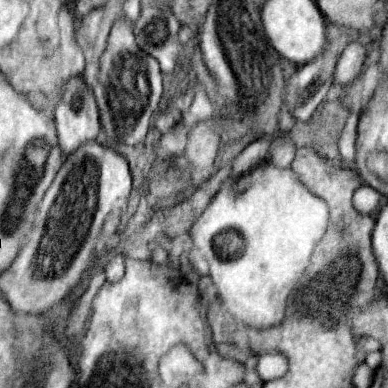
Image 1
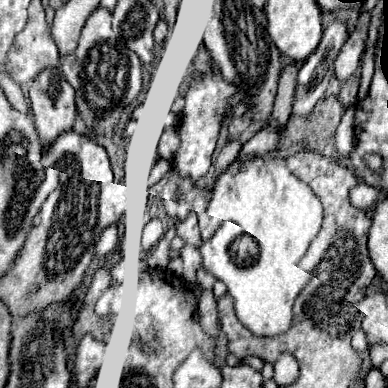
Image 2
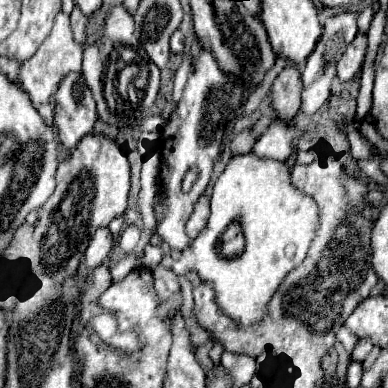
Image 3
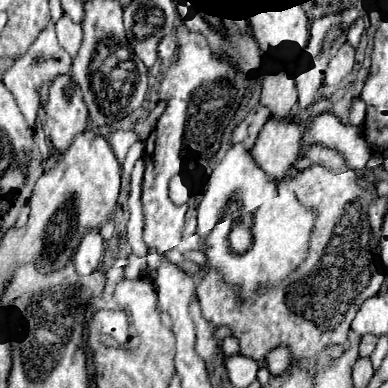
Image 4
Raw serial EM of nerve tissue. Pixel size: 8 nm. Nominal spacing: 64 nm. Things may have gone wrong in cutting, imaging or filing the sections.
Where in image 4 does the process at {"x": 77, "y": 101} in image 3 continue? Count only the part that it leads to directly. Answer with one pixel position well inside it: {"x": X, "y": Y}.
{"x": 66, "y": 113}

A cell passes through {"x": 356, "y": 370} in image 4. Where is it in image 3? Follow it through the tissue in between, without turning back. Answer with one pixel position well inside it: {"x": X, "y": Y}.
{"x": 355, "y": 372}

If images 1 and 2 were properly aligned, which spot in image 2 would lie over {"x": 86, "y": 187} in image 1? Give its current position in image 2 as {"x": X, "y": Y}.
{"x": 87, "y": 190}

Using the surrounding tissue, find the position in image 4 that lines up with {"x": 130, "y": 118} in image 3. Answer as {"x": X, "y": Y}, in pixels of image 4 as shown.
{"x": 122, "y": 121}

